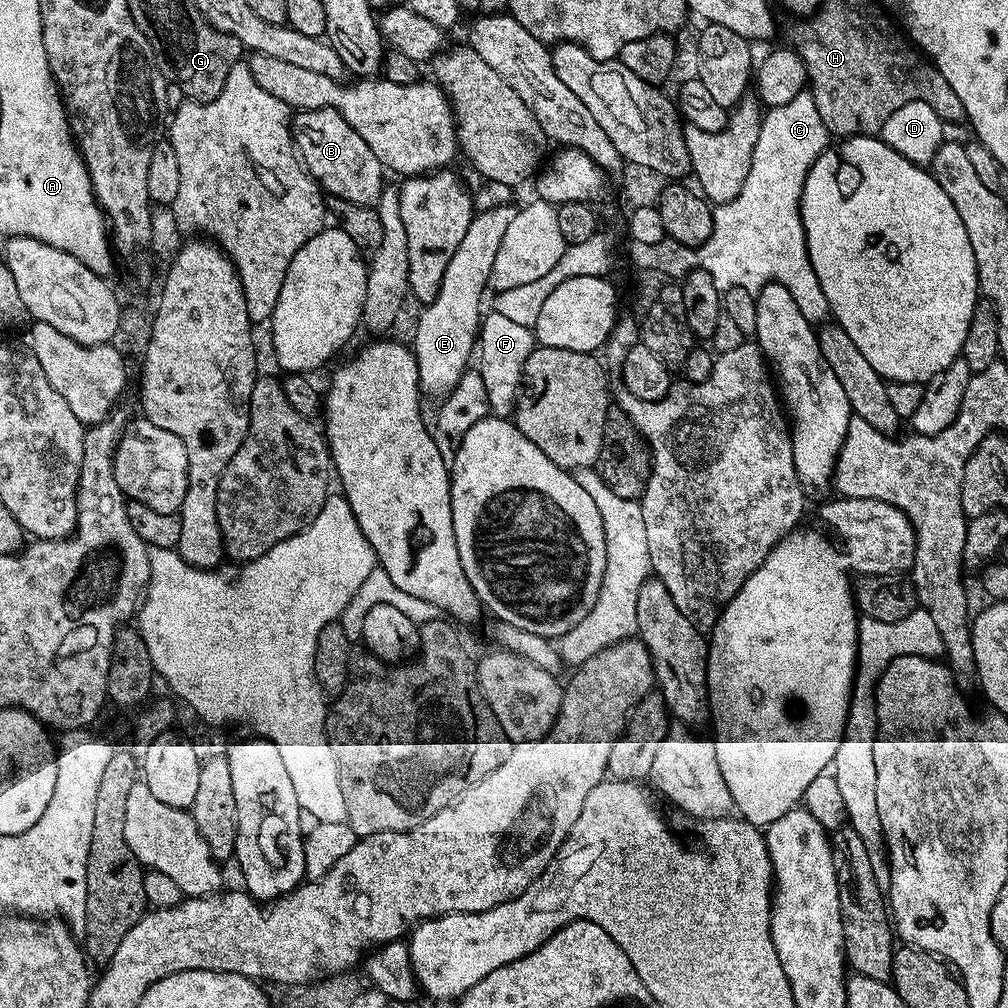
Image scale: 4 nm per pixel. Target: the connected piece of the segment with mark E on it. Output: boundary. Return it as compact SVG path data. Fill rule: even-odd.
M500 204L475 213L461 245L454 250L446 266L438 294L421 307L424 309L416 320L416 337L410 340L410 347L416 354L420 391L425 397L444 399L469 367L482 322L482 294L487 291L490 270L493 269L503 235L518 211L517 205Z

